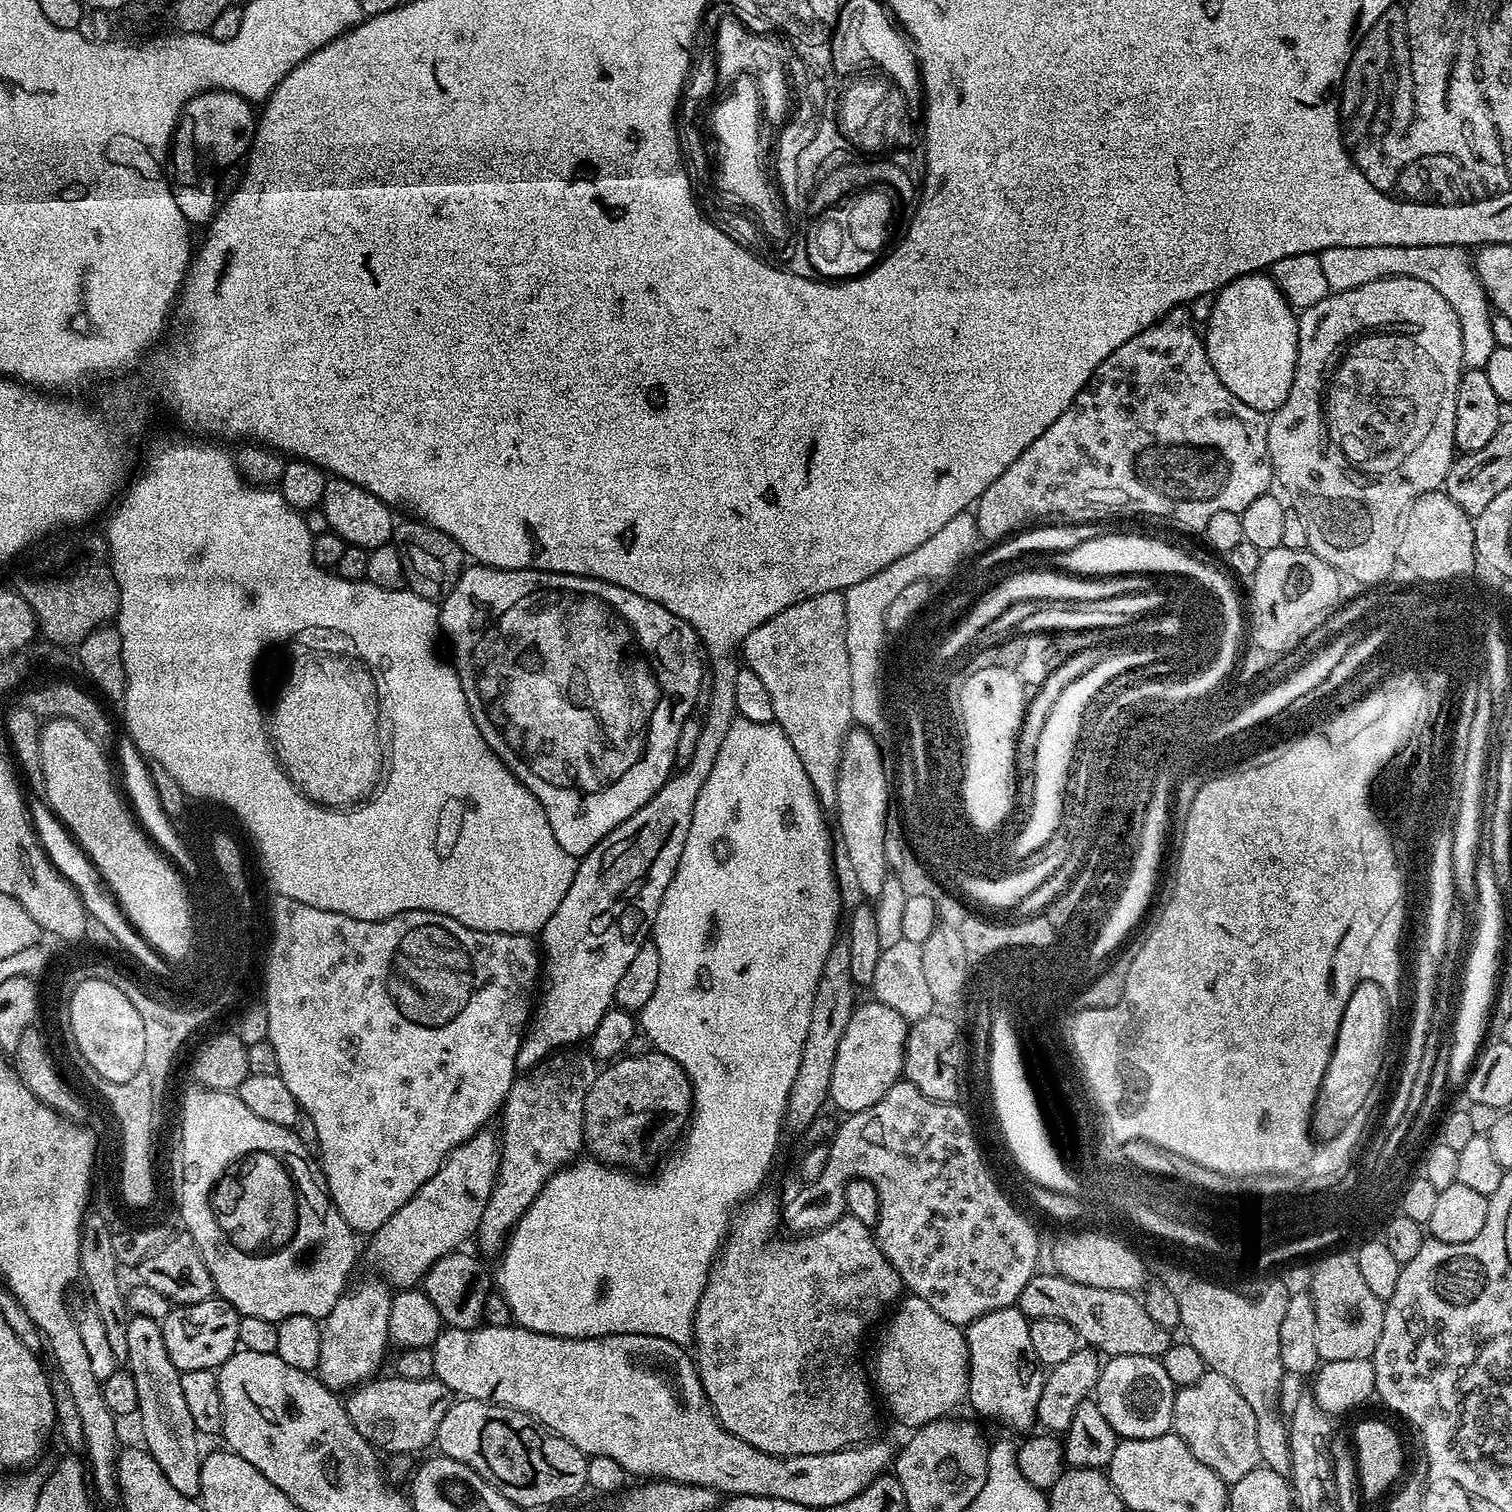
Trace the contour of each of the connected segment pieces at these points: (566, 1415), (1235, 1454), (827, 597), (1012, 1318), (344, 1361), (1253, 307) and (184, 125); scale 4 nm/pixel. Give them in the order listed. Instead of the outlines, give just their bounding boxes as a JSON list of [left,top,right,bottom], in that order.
[[434,1326,894,1510],[1172,1371,1260,1486],[742,592,853,809],[964,1306,1045,1433],[317,1277,393,1392],[1202,272,1298,414],[170,90,258,225]]

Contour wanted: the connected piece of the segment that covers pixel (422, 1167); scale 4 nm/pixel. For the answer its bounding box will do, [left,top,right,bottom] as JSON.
[262,895,538,1234]

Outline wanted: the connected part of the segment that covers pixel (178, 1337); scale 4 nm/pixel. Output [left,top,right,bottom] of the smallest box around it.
[162,1298,240,1372]

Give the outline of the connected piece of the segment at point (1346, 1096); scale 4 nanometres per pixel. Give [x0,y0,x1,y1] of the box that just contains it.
[1313,984,1384,1137]

